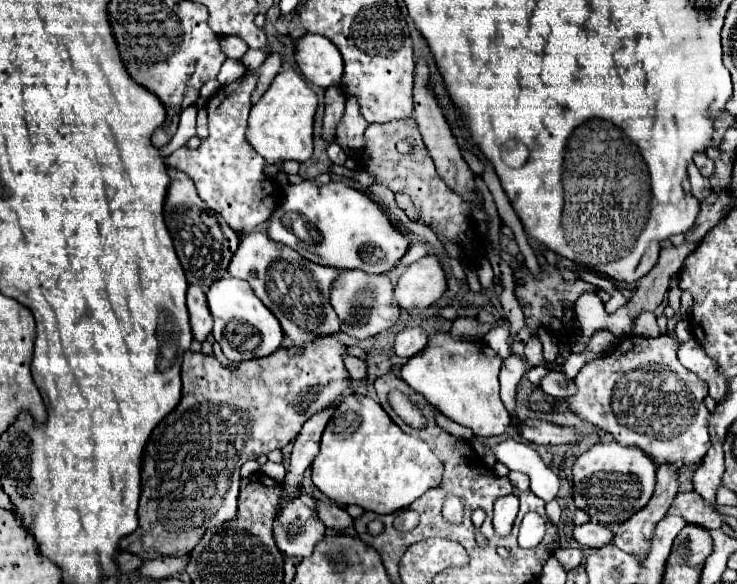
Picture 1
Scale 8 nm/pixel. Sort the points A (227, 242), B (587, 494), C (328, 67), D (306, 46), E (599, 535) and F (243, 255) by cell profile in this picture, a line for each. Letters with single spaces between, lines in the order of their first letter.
A
B
C D
E
F

